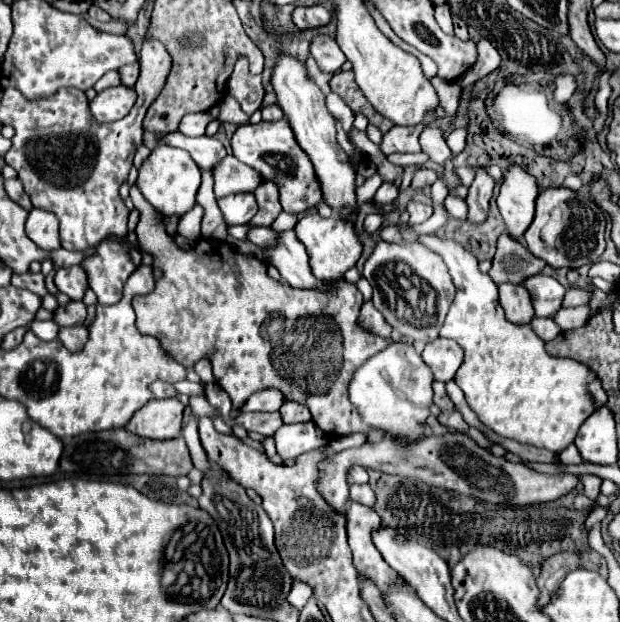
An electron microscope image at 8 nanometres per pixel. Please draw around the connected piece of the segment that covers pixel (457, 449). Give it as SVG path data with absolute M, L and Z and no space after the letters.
M447 432L443 436L425 434L415 442L403 442L403 438L391 438L389 434L379 444L363 444L359 448L337 452L331 462L323 462L323 478L319 480L319 494L331 502L333 510L345 510L347 506L347 470L351 466L365 466L385 474L397 474L403 478L417 478L433 486L463 492L493 504L517 504L527 506L535 502L549 502L565 496L577 486L573 474L543 474L525 464L515 464L505 458L493 456L489 450L477 446L469 436L459 432Z

